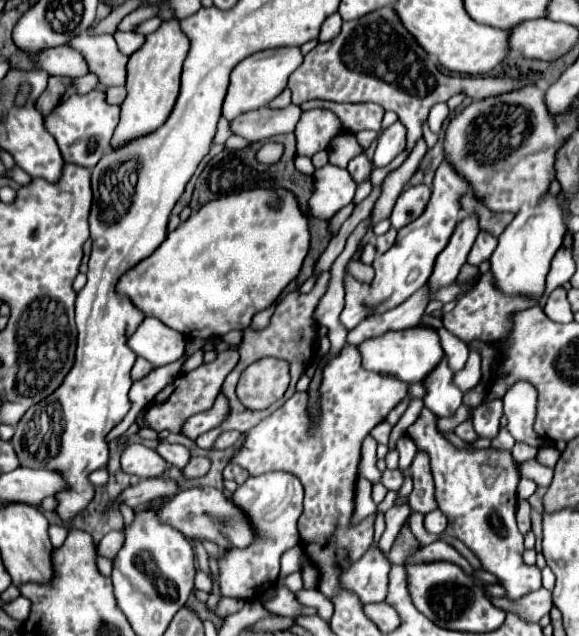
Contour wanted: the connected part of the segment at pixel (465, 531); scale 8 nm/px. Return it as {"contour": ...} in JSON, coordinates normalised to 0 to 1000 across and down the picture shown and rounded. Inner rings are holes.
{"contour":[[[731,643],[703,681],[720,697],[720,706],[737,709],[744,719],[751,788],[775,816],[772,838],[800,851],[831,882],[831,892],[862,910],[862,920],[869,920],[876,929],[876,942],[900,942],[903,936],[934,926],[934,895],[927,888],[907,888],[900,879],[903,841],[889,822],[889,769],[896,759],[896,731],[886,725],[879,709],[786,706],[755,678],[751,662],[755,656],[741,643]]]}

